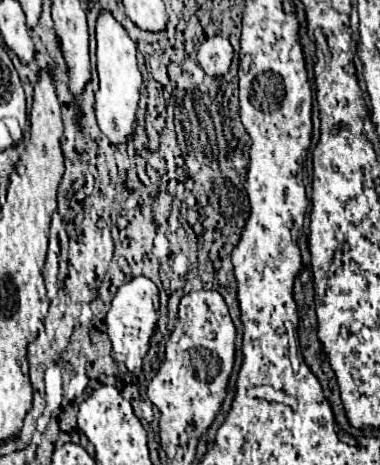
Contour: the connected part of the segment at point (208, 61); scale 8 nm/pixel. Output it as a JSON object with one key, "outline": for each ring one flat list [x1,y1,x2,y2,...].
{"outline":[[213,37,207,39,201,47,199,47,199,65,203,67,203,71,211,77,223,77,229,67,231,67,231,59,233,59,233,47,229,43,229,39,225,37]]}

